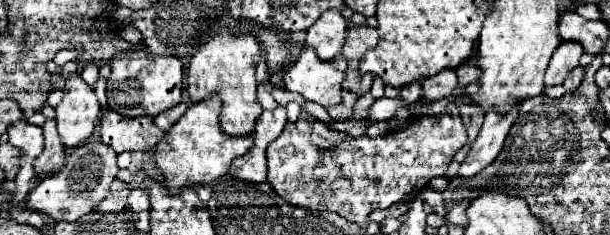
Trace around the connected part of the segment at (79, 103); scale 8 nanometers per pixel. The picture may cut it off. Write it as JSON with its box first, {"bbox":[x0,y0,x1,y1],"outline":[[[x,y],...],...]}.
{"bbox":[57,73,101,147],"outline":[[[71,73],[65,81],[63,101],[57,105],[57,131],[63,145],[77,147],[93,133],[101,105],[93,87],[89,87],[79,73]]]}

